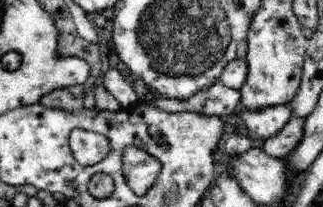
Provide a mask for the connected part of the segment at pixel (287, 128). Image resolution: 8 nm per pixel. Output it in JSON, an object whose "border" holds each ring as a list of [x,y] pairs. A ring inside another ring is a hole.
{"border":[[[306,118],[290,119],[275,136],[265,139],[261,150],[273,158],[284,160],[290,156],[303,138],[305,120]]]}

